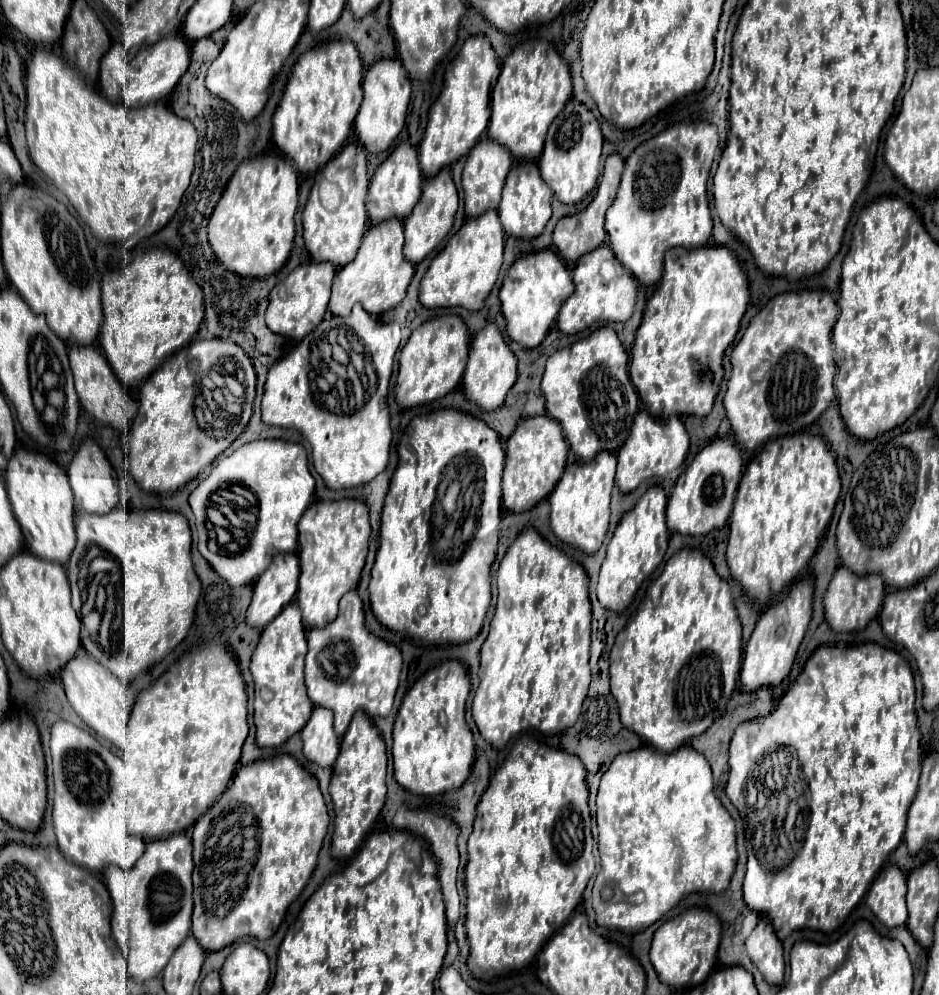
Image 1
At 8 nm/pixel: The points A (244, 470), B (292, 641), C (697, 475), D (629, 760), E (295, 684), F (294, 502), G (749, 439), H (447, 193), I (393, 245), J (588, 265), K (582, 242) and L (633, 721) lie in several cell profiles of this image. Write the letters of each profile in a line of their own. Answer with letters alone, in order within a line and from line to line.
A F
B E
C
D
G
H
I
J
K
L

